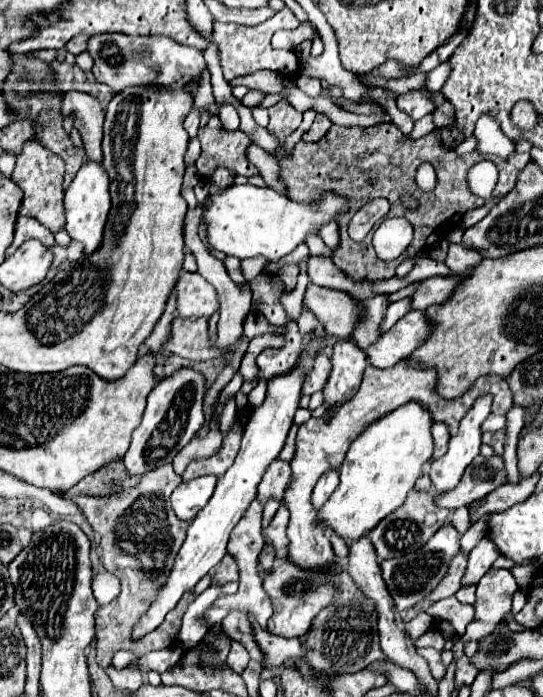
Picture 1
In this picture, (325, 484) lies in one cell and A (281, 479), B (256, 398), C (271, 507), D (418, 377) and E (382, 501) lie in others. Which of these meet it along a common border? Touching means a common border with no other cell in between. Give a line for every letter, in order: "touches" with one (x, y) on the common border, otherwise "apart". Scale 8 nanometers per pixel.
A: apart
B: apart
C: apart
D: touches (315, 485)
E: touches (333, 491)

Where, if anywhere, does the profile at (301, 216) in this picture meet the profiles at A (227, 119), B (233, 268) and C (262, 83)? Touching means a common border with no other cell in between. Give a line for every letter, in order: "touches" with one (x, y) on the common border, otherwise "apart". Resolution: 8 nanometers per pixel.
A: apart
B: touches (233, 256)
C: apart

